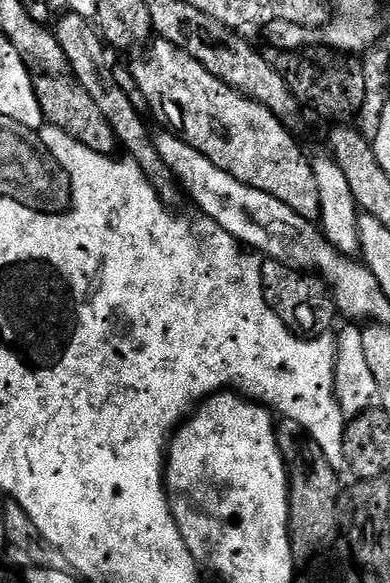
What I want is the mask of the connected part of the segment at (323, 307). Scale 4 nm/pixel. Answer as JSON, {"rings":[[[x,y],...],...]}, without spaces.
{"rings":[[[264,261],[262,271],[264,280],[264,297],[268,306],[286,323],[286,327],[298,337],[318,337],[329,332],[328,329],[338,318],[336,301],[332,298],[332,291],[318,276],[307,271],[292,268],[291,264],[283,261]]]}

